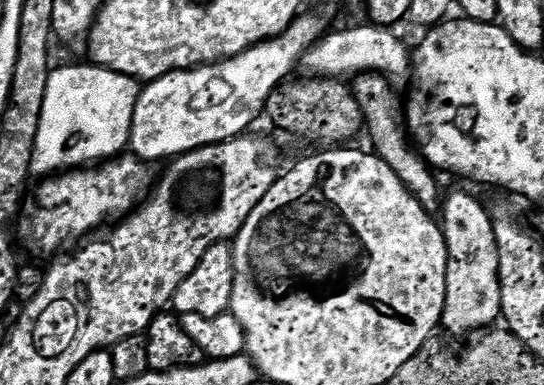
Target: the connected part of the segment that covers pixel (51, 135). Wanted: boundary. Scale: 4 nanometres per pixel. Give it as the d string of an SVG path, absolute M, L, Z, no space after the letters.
M85 65L62 66L50 71L48 92L44 92L44 112L40 112L40 132L36 132L32 160L35 175L57 176L67 170L113 160L130 145L132 116L140 93L138 79L102 66Z

